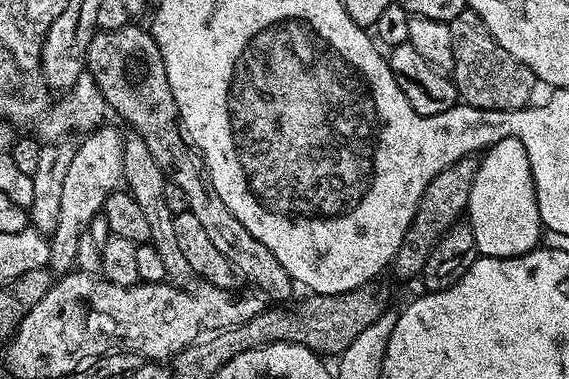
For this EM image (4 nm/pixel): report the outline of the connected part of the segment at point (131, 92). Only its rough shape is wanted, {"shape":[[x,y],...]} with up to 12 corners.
{"shape":[[128,23],[94,38],[108,106],[185,190],[217,251],[264,298],[293,282],[221,203],[185,140],[165,59]]}

